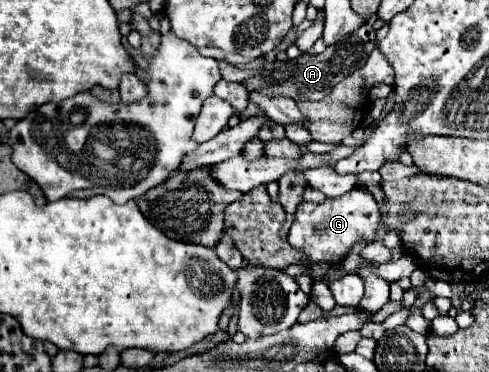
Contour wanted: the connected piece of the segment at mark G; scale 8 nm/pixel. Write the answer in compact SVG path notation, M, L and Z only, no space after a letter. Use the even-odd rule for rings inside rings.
M355 188L339 198L327 198L321 204L299 204L287 238L291 246L305 250L305 254L315 262L341 264L353 242L361 238L371 242L375 238L379 216L381 214L375 198L369 192Z

